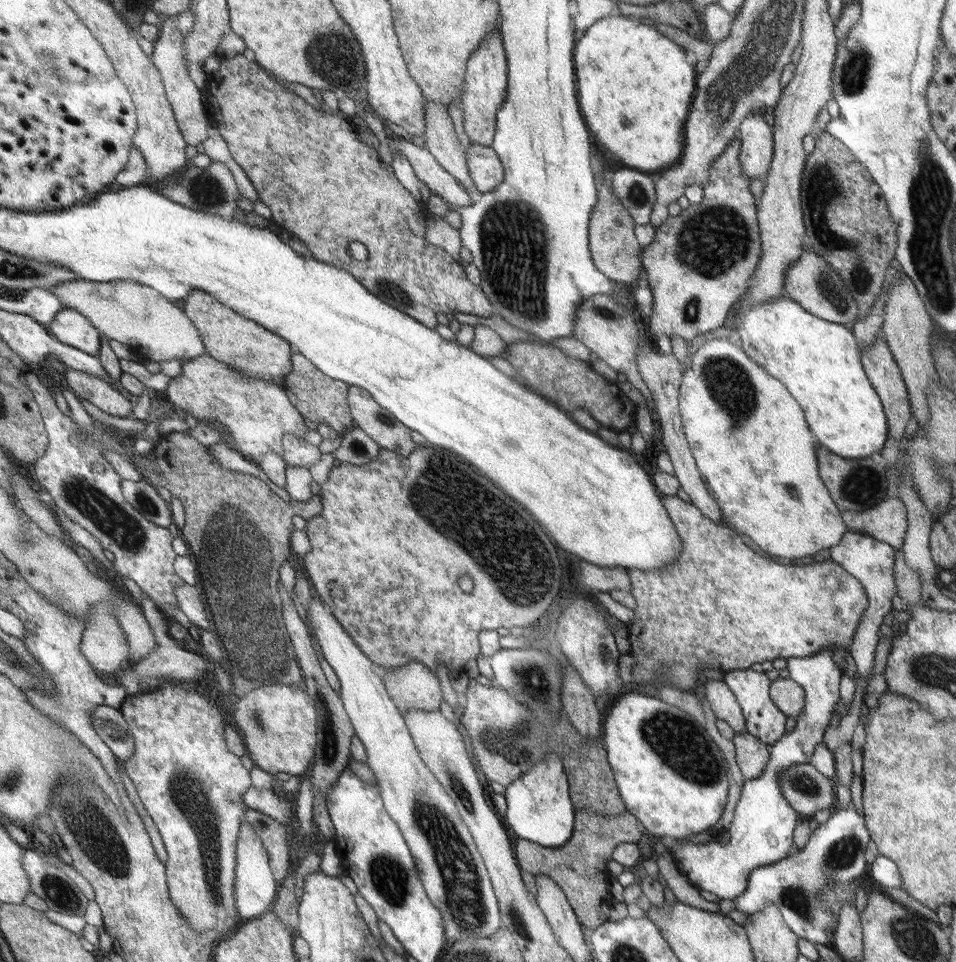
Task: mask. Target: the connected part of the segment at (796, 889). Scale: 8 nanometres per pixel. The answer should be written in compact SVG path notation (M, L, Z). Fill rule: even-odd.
M852 801L843 807L838 806L837 810L831 813L831 817L813 831L804 849L788 854L783 860L770 866L758 866L752 872L748 878L746 892L733 901L735 910L754 915L766 909L768 905L775 905L784 922L799 938L804 938L812 944L828 946L827 932L837 929L838 920L835 920L830 912L822 911L822 888L831 882L860 879L860 875L866 870L865 852L870 838L865 818L856 811Z

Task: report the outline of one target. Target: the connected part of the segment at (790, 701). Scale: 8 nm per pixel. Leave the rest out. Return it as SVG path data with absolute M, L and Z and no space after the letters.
M778 677L771 682L770 698L772 702L789 717L796 717L805 710L807 692L790 678Z

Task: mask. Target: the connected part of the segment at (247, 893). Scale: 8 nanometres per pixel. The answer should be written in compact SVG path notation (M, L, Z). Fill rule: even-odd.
M244 822L240 839L236 842L236 860L238 860L235 885L236 912L240 912L240 916L249 920L260 917L274 905L280 886L275 882L274 872L270 866L270 855L263 845L260 834L256 834L253 826L247 822Z

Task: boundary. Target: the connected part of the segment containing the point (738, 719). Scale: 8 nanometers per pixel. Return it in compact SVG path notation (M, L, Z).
M708 679L704 684L704 694L717 718L727 722L736 733L745 730L745 718L735 694L721 680Z

